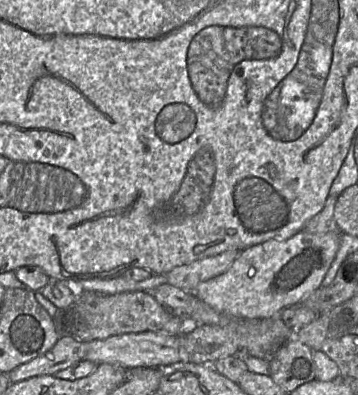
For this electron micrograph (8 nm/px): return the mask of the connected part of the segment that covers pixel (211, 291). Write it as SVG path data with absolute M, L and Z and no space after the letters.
M299 232L286 240L271 239L242 250L221 275L201 282L194 294L216 312L231 318L279 317L282 310L301 303L321 287L339 249L342 233Z

